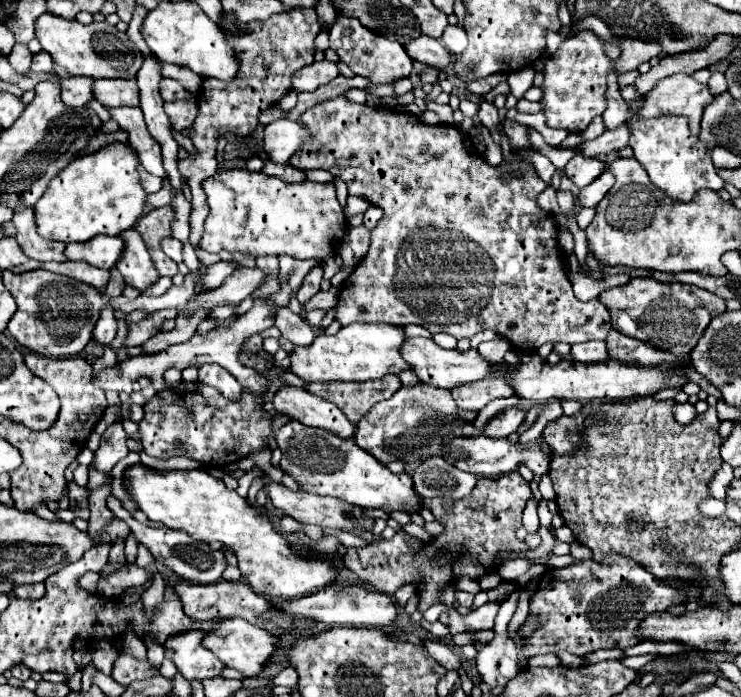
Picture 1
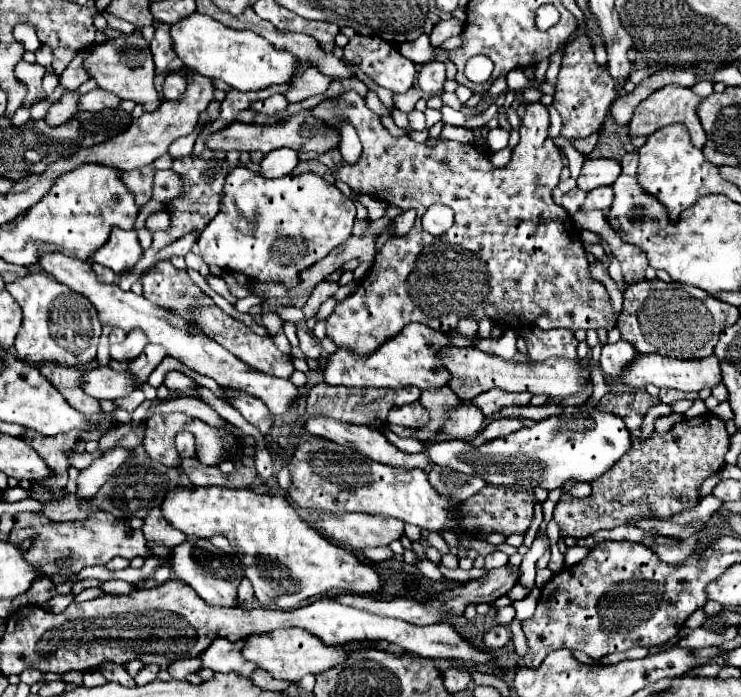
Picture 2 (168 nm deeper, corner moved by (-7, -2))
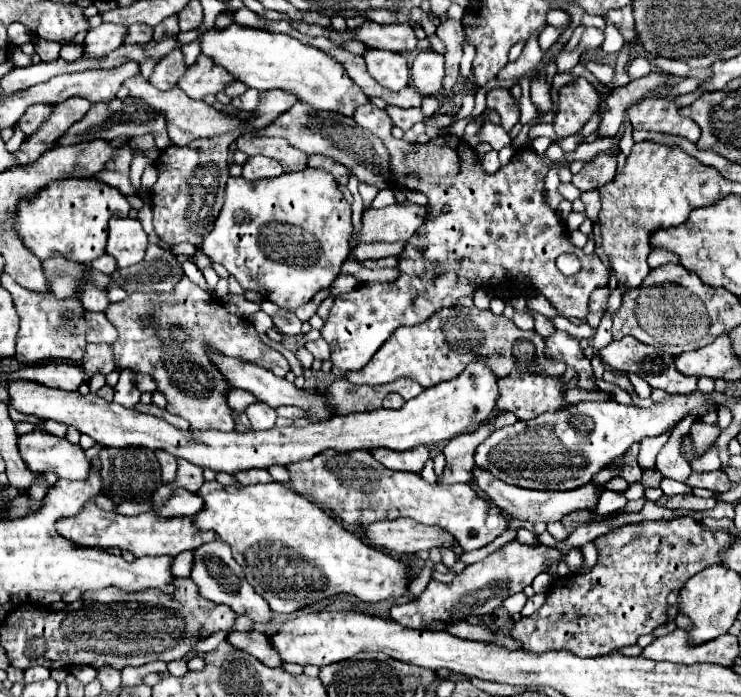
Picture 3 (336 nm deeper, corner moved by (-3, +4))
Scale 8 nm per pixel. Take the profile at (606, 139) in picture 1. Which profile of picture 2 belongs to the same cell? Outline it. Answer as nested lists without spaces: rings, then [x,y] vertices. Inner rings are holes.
[[[666,85],[662,87],[660,91],[652,93],[648,99],[644,99],[636,111],[634,111],[634,117],[630,121],[630,135],[652,135],[654,131],[666,127],[666,125],[674,125],[674,123],[682,123],[688,133],[690,133],[690,139],[692,143],[702,149],[704,141],[706,141],[706,133],[700,125],[700,119],[696,115],[696,107],[700,105],[700,97],[696,97],[692,93],[692,89],[686,89],[686,87],[674,87],[674,85]]]

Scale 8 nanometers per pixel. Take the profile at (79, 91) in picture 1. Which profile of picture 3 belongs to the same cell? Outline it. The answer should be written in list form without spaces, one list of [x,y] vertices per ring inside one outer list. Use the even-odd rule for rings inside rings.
[[[32,105],[26,109],[26,113],[20,117],[20,129],[26,133],[26,135],[32,135],[34,131],[38,131],[52,115],[54,111],[54,105]]]

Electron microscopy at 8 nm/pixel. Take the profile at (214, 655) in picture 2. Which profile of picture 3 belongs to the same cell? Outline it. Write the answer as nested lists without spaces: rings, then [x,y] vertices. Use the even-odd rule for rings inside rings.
[[[230,631],[226,641],[232,647],[236,647],[248,655],[254,655],[258,661],[262,661],[268,667],[280,667],[282,665],[278,653],[268,645],[268,639],[262,631],[246,631],[246,633]]]

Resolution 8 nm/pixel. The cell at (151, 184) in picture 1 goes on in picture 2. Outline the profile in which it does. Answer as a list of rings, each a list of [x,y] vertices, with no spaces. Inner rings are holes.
[[[146,165],[146,167],[140,167],[140,169],[132,169],[132,171],[120,171],[120,179],[128,187],[128,191],[132,191],[138,209],[142,209],[152,197],[154,173],[156,171],[154,171],[152,165]]]

